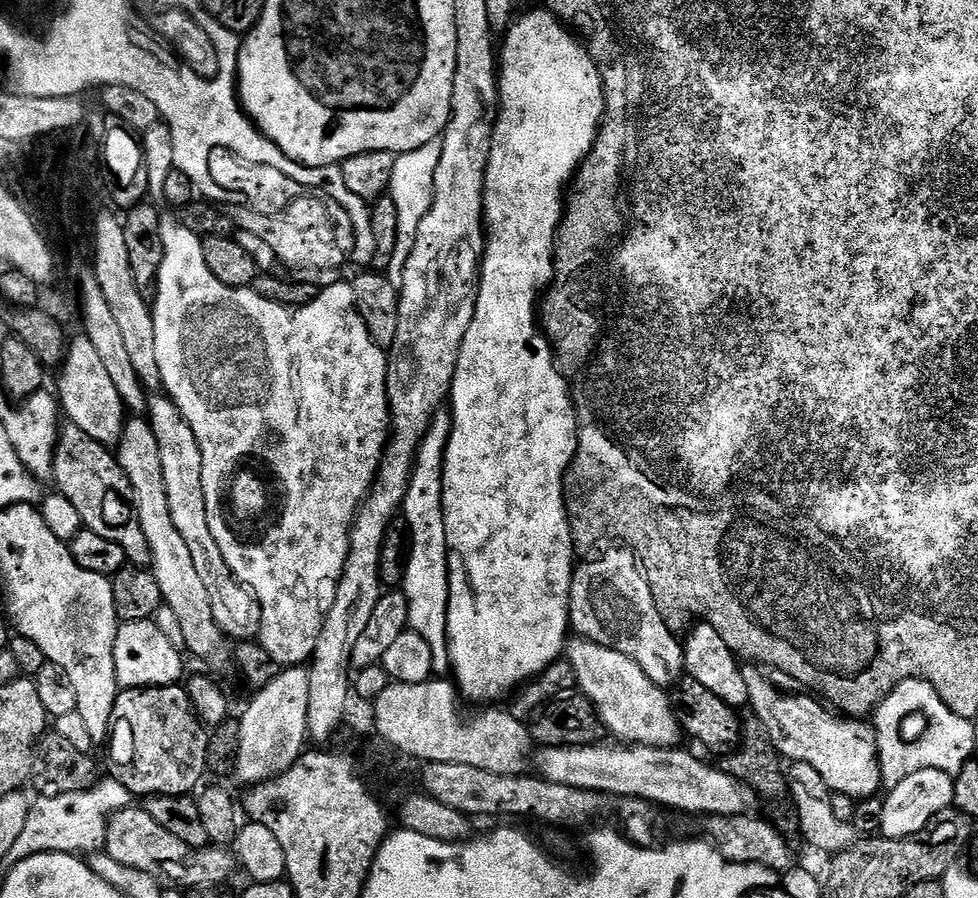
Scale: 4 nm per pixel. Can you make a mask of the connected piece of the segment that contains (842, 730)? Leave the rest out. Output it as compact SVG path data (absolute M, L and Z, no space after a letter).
M760 666L744 668L748 704L762 726L766 726L781 757L788 762L814 766L822 774L828 791L837 797L849 796L852 802L875 797L882 788L875 731L869 725L867 728L863 719L838 718L835 711L824 712L825 705L815 695L791 696L775 678L771 671Z

